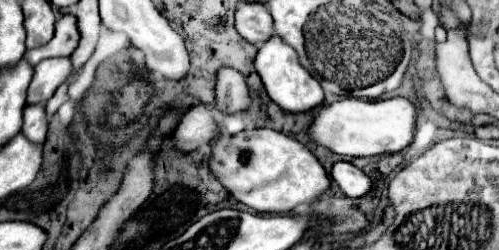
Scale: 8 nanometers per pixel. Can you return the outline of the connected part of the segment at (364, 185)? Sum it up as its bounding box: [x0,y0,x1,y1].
[332,162,372,198]

